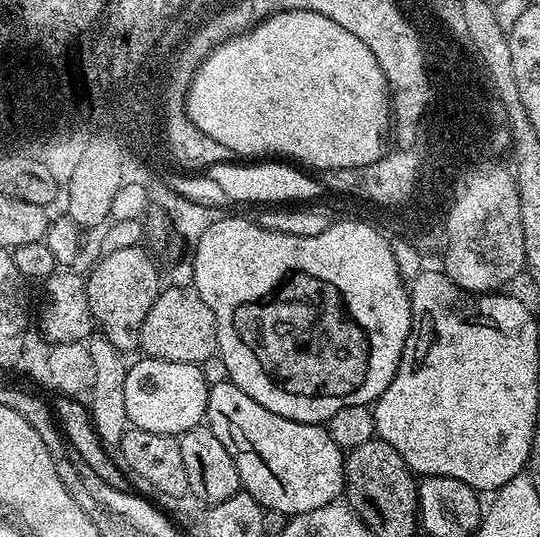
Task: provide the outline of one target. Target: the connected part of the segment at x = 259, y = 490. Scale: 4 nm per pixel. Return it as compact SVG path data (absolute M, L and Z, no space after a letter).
M229 379L210 387L205 420L215 438L227 446L227 454L231 454L235 470L239 470L242 489L251 493L262 508L279 510L290 518L307 510L319 510L319 506L334 503L344 493L346 453L331 438L328 427L295 422L291 418L271 414L267 406L259 406L255 398L243 394L243 390L239 390L239 386Z

